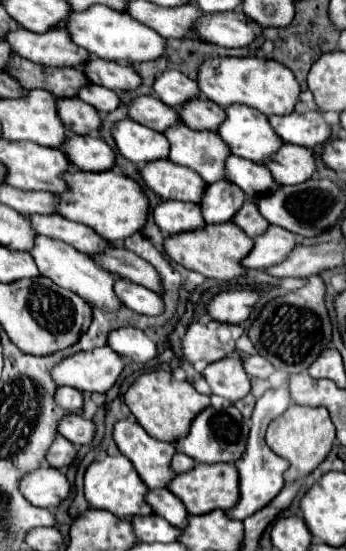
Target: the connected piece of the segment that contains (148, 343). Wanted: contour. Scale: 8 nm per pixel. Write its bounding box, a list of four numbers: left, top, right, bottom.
[107,326,157,362]

